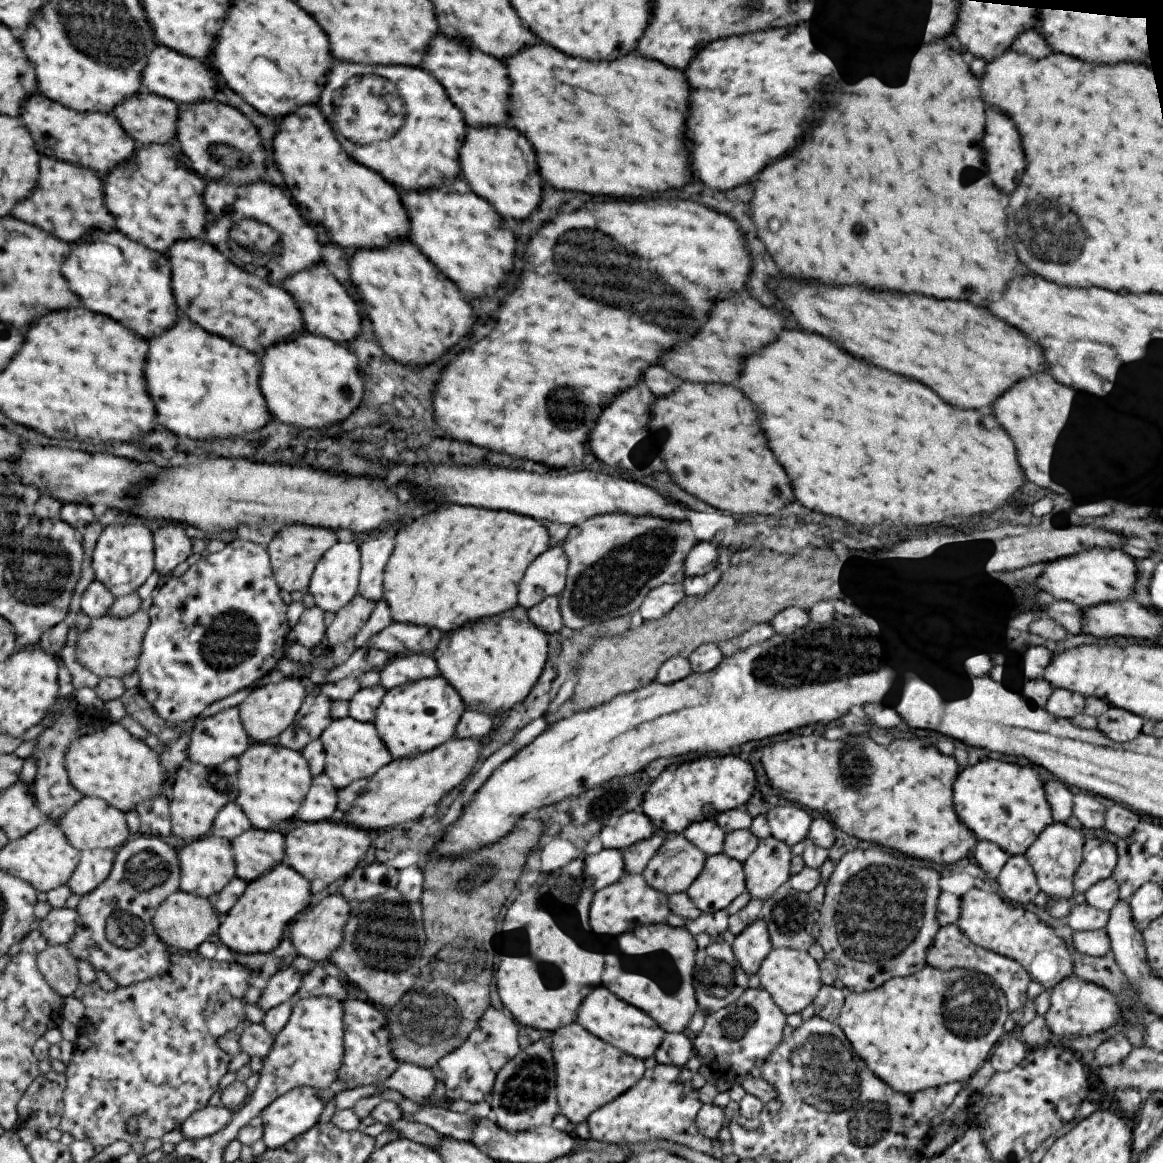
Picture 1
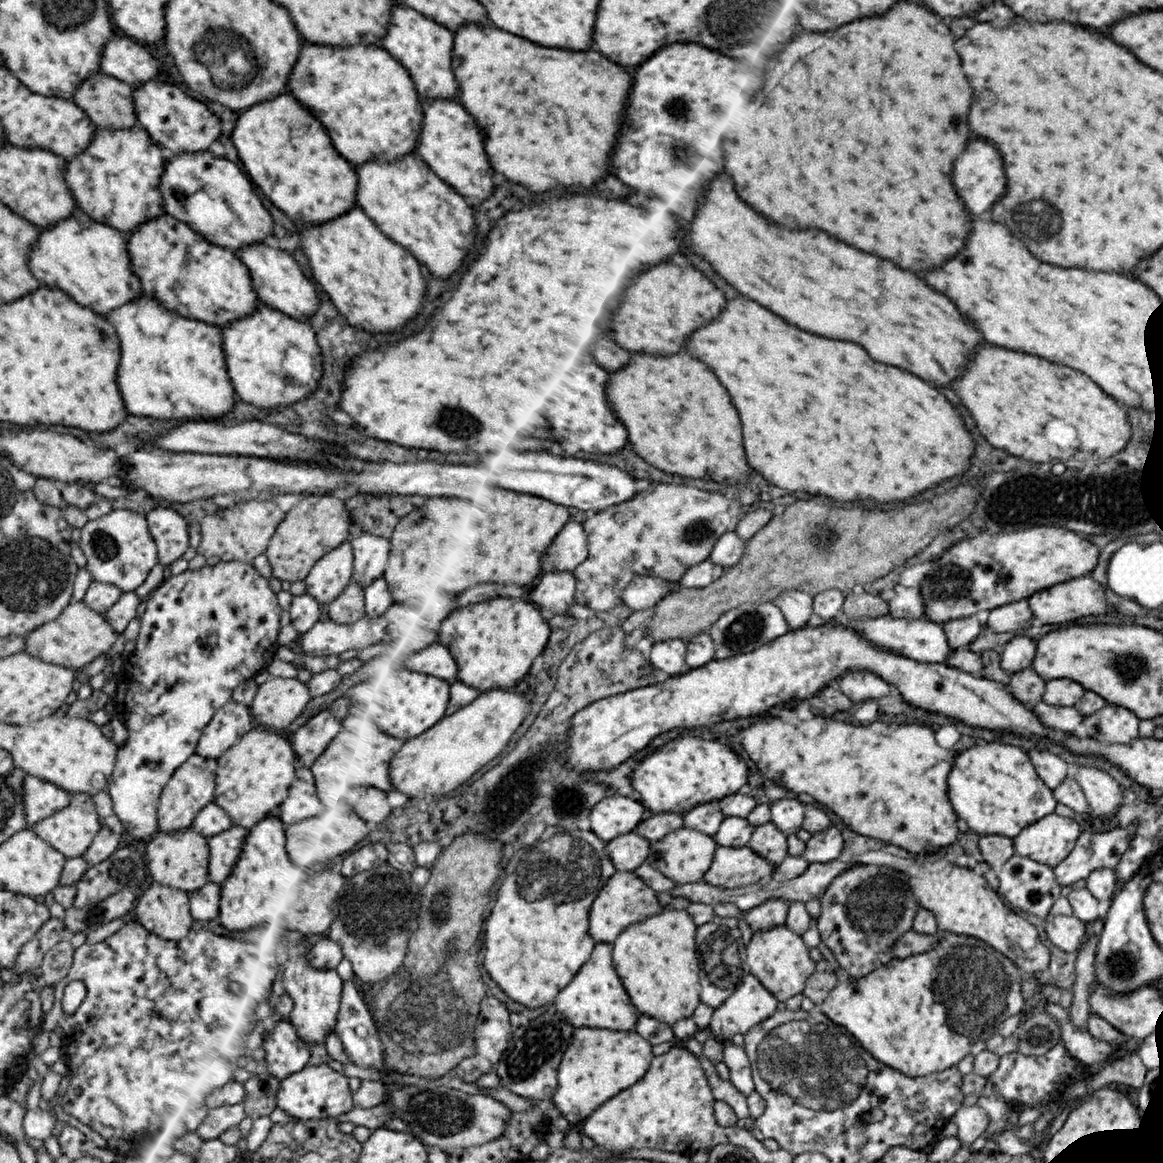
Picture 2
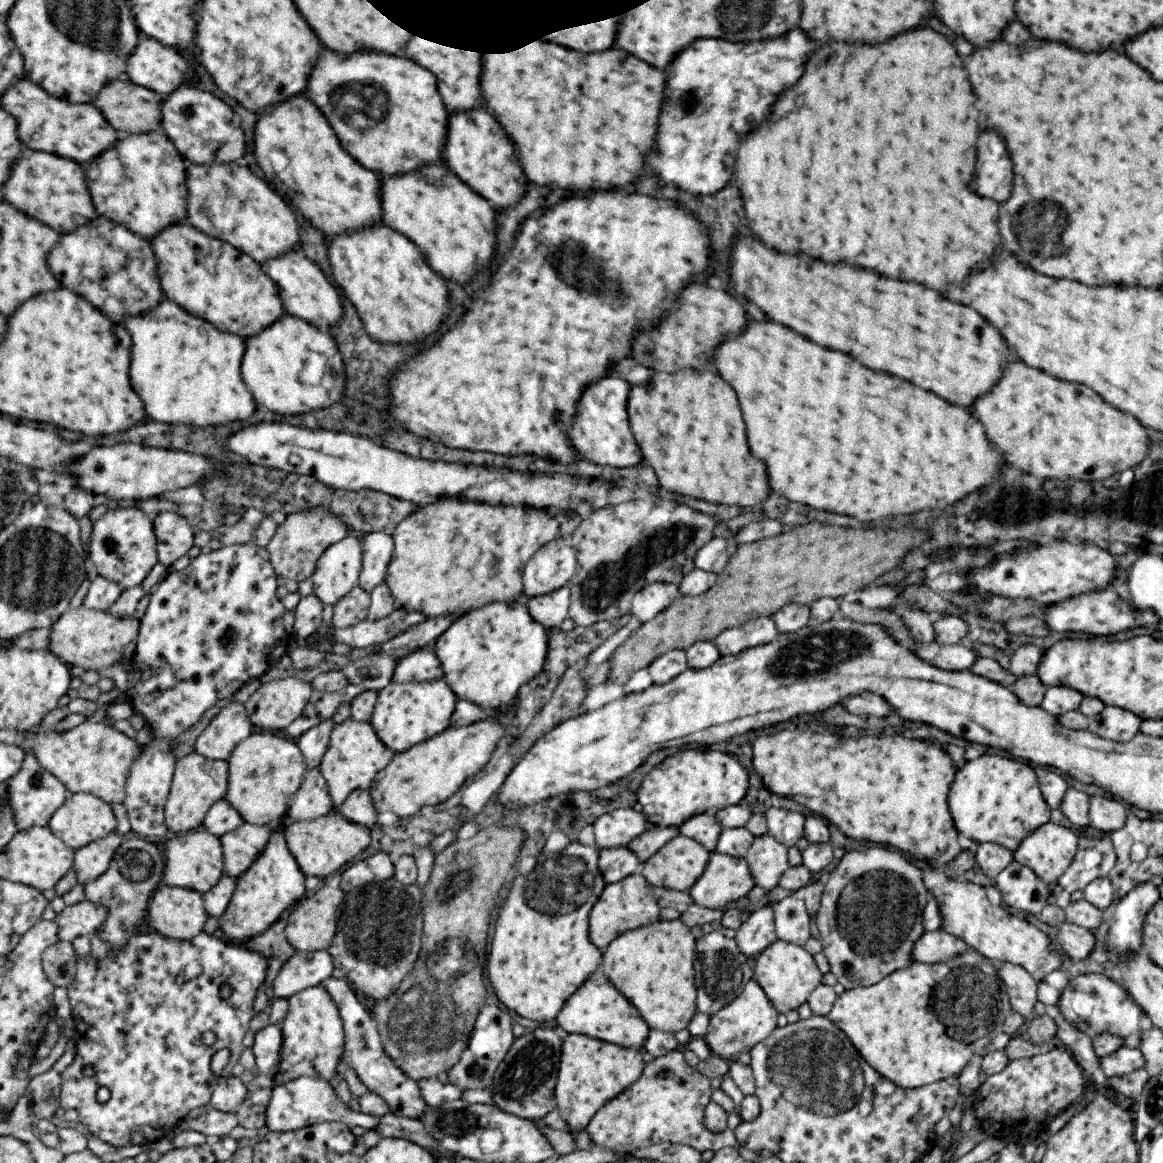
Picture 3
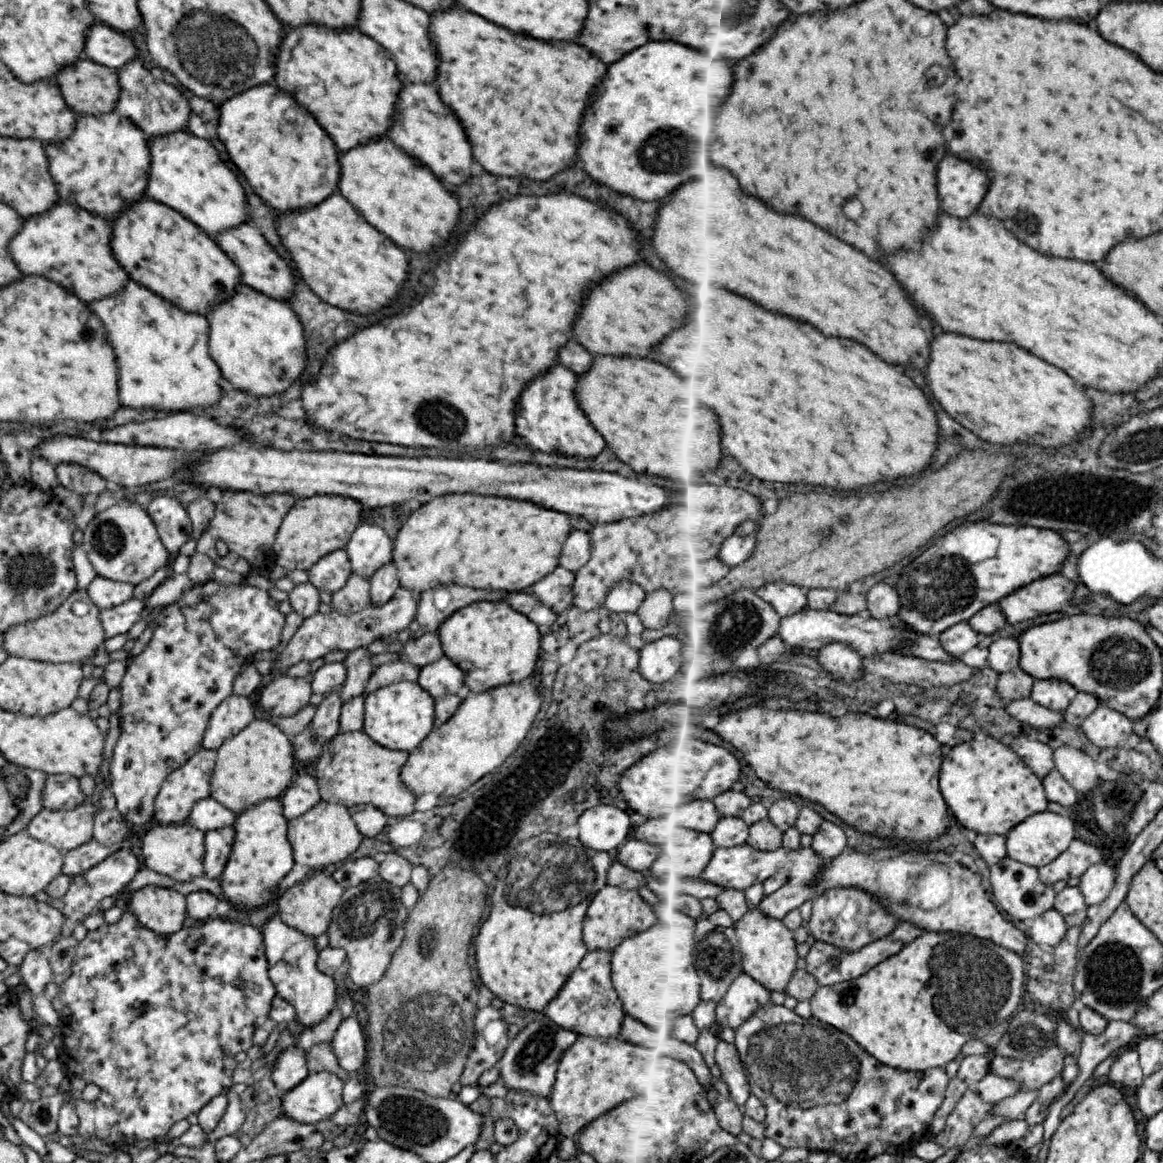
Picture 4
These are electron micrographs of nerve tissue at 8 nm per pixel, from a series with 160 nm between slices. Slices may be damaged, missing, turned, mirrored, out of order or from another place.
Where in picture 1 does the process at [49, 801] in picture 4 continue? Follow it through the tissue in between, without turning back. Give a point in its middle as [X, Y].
[16, 810]

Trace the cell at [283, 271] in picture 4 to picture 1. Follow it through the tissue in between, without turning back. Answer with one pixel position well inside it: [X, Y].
[328, 312]

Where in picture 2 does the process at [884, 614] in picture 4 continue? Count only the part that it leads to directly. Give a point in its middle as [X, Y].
[908, 603]

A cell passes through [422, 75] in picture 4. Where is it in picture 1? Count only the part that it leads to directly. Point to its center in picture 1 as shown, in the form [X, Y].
[477, 84]

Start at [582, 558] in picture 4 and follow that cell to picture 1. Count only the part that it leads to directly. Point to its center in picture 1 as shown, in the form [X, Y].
[546, 578]

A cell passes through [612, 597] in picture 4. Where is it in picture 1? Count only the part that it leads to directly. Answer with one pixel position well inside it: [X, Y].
[661, 600]

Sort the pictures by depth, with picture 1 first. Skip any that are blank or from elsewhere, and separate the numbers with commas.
1, 3, 2, 4

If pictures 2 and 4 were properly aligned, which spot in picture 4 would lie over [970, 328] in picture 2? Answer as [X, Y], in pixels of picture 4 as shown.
[966, 329]

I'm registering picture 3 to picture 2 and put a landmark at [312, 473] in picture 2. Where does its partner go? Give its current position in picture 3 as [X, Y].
[316, 466]

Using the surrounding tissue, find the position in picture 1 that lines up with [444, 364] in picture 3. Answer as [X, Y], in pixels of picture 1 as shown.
[444, 364]

